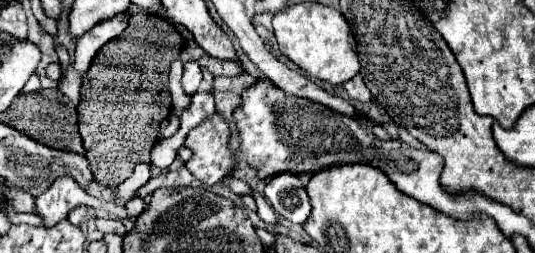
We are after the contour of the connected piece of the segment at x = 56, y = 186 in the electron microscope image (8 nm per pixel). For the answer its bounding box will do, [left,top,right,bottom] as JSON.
[35,176,129,228]

